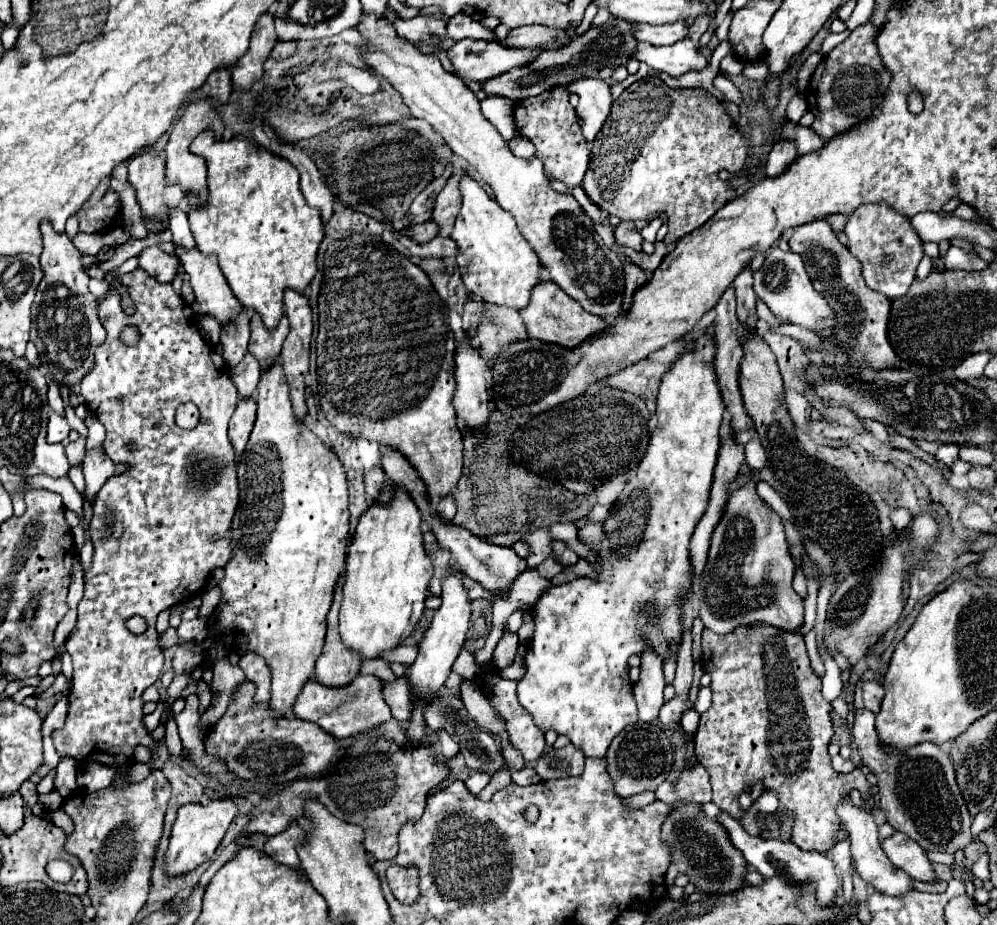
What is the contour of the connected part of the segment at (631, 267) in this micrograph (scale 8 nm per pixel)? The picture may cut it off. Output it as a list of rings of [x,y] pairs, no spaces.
[[[625,264],[625,300],[623,300],[623,310],[627,312],[631,308],[631,300],[637,288],[645,286],[649,282],[651,274],[645,274],[639,266],[635,264]]]

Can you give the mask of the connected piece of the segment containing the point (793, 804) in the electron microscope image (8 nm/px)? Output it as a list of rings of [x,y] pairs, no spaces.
[[[771,626],[737,628],[731,634],[719,636],[711,630],[703,630],[703,666],[711,674],[713,704],[701,714],[699,728],[695,732],[695,758],[707,768],[713,786],[713,802],[735,820],[741,820],[747,810],[739,806],[739,796],[753,788],[755,782],[763,782],[763,790],[771,790],[779,798],[777,812],[769,814],[779,826],[783,814],[793,818],[791,842],[801,850],[829,852],[837,840],[841,820],[837,816],[839,802],[851,788],[859,788],[869,794],[869,784],[863,772],[855,776],[837,774],[831,766],[827,746],[833,736],[831,704],[821,694],[821,678],[813,672],[805,642],[801,634],[783,632]]]

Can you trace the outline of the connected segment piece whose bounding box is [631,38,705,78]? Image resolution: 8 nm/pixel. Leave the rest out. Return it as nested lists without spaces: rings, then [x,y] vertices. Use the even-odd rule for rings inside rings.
[[[683,38],[673,46],[653,46],[649,42],[639,42],[631,58],[677,78],[685,72],[705,68],[705,60],[699,56],[701,54],[695,50],[695,44],[689,38]]]

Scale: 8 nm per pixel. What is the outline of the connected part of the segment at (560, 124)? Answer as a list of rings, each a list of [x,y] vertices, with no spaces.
[[[557,86],[551,92],[541,94],[537,98],[525,98],[517,102],[515,124],[517,124],[519,134],[535,144],[537,158],[543,160],[547,176],[555,176],[567,186],[581,184],[589,166],[591,144],[581,134],[575,108],[569,104],[569,92],[563,86]]]

